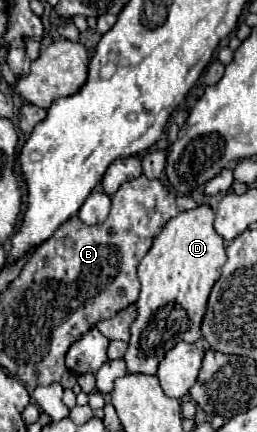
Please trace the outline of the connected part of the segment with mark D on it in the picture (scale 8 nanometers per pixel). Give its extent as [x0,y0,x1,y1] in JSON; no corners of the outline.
[124,206,226,376]

